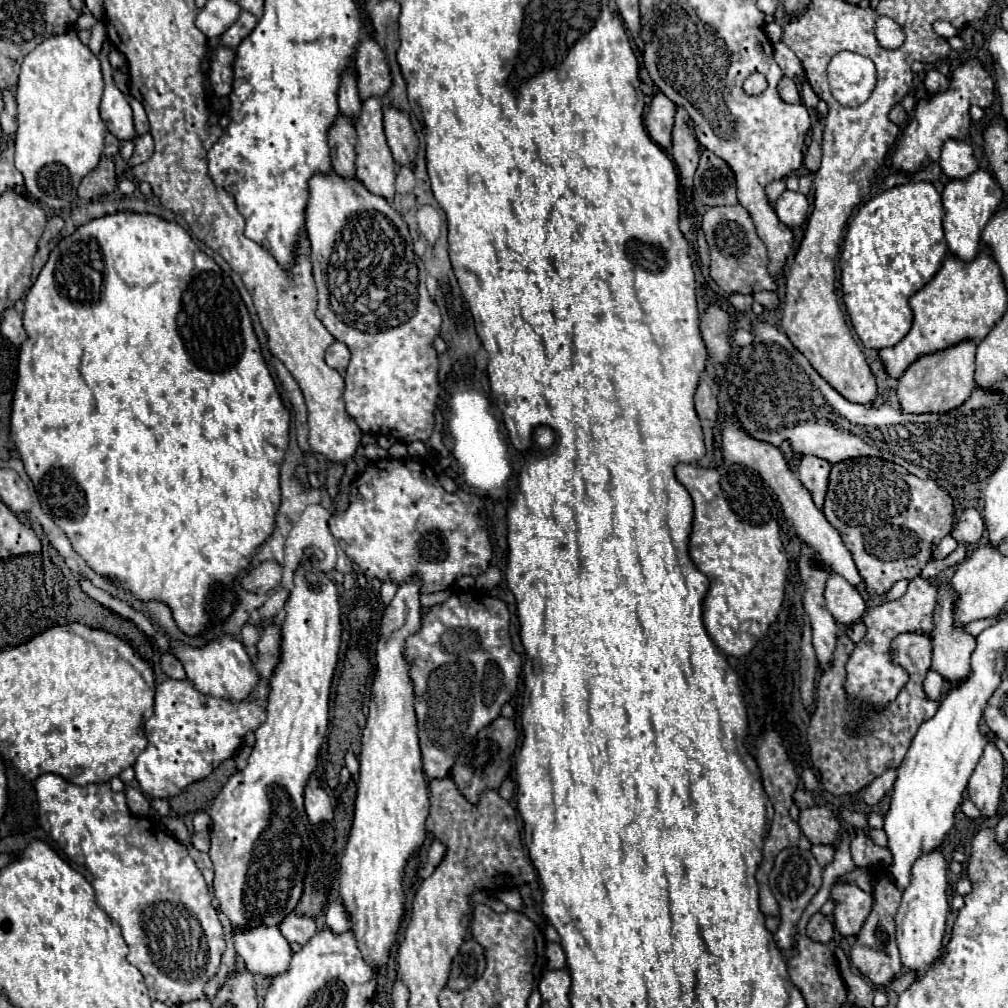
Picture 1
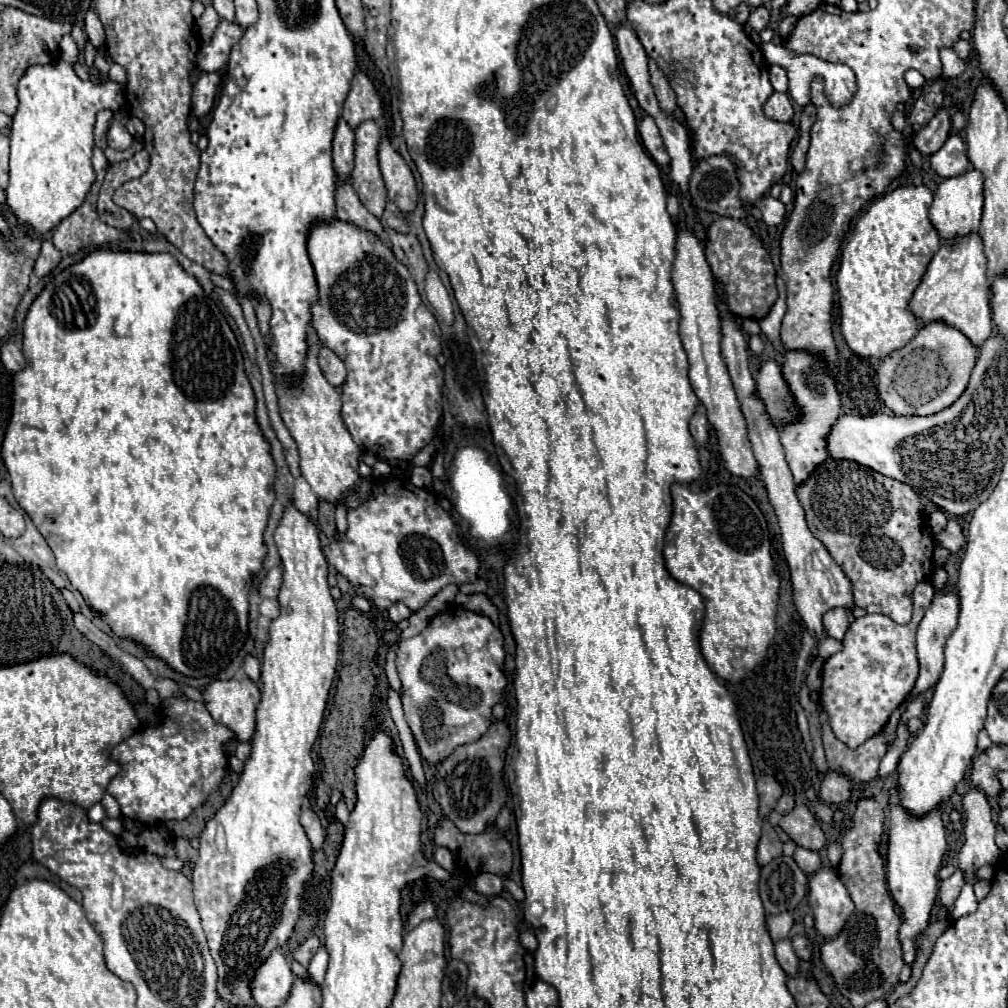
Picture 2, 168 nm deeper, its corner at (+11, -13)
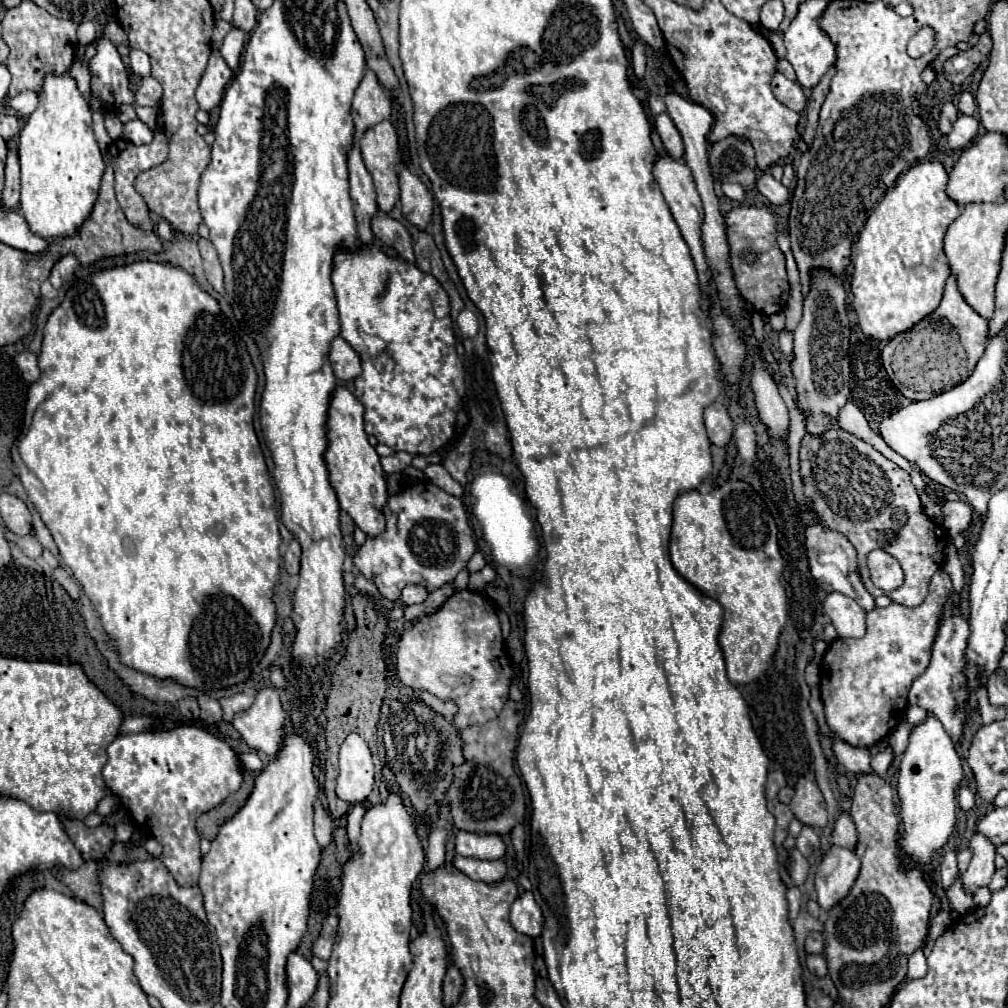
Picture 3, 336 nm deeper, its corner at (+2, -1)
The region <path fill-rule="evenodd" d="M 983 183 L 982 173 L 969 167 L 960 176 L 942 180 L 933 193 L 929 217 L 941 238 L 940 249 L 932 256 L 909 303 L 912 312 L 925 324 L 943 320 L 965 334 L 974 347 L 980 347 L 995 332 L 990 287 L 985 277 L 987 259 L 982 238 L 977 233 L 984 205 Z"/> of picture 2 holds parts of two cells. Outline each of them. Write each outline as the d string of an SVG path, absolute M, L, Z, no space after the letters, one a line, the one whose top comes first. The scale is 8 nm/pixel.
M969 167L964 174L945 178L939 184L933 193L929 217L941 241L967 236L979 230L984 205L983 183L982 173L974 167Z
M977 231L967 236L941 241L940 249L932 256L922 281L912 295L910 309L925 324L943 320L950 326L955 326L972 341L974 347L980 347L995 332L986 271L984 245Z

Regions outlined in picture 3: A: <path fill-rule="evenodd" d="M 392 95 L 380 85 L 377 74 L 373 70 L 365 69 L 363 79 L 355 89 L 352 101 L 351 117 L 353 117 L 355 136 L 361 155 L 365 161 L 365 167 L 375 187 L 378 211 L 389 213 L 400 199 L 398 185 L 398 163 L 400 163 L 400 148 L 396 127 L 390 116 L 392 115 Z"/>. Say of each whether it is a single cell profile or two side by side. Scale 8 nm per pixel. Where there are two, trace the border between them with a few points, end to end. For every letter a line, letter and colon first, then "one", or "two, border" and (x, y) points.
A: two, border (389, 119), (383, 119), (371, 125), (357, 139)

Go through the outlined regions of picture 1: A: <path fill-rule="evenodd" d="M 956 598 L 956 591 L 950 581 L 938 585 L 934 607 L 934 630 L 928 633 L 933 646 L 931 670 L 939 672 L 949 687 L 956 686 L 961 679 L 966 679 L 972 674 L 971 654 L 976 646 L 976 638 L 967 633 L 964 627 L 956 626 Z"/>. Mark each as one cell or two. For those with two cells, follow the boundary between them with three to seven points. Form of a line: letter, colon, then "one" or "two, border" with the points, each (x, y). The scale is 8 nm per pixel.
A: one

